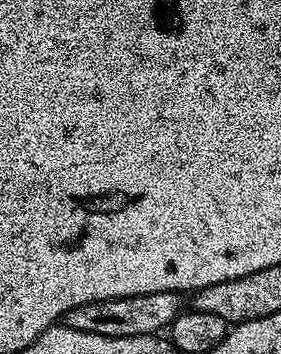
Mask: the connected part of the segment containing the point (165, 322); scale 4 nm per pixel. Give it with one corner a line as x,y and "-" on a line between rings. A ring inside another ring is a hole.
154,291
146,295
102,299
101,301
74,307
74,311
64,314
63,324
68,325
74,331
90,331
90,335
106,335
107,337
150,337
160,335
171,326
172,320
182,312
180,297
181,294
177,291

